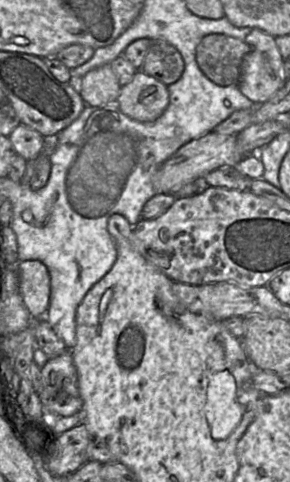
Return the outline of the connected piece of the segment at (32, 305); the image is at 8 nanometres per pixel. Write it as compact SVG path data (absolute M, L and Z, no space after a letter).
M40 260L20 261L16 265L20 292L31 317L45 317L50 302L50 274Z

